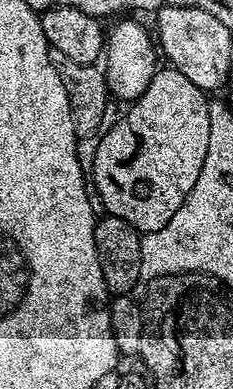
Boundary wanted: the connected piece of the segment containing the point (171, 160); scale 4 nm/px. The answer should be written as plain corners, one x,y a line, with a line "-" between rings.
165,66
154,74
143,94
126,107
129,109
125,116
118,115
109,132
100,133
101,141
95,150
91,169
91,184
108,215
123,218
123,222
142,234
163,230
163,226
175,218
175,210
179,210
187,194
191,194
191,186
195,186
199,170
203,170
207,158
211,134
209,105
206,93
195,86
191,78
183,78
177,68

